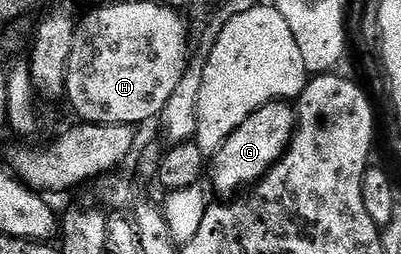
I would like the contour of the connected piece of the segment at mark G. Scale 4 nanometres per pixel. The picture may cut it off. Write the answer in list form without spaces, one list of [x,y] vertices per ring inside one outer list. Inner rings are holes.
[[[289,101],[269,102],[264,108],[252,112],[222,147],[212,156],[208,166],[208,182],[214,185],[218,196],[234,196],[243,188],[263,178],[273,166],[280,161],[290,144],[296,125],[296,110]],[[242,186],[242,187],[241,187]]]

